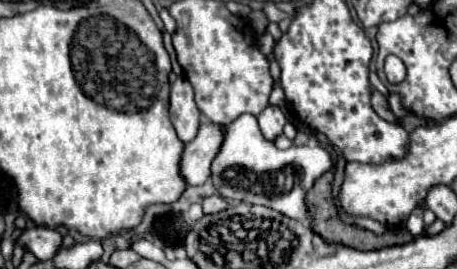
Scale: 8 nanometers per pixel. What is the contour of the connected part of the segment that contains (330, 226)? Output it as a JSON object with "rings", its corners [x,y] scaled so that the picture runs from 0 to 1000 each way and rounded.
{"rings":[[[729,632],[724,639],[711,639],[689,684],[685,699],[672,714],[667,729],[667,758],[672,758],[672,788],[676,788],[676,810],[681,810],[681,848],[689,870],[698,870],[702,885],[711,885],[720,907],[751,907],[751,914],[764,914],[764,922],[781,922],[781,929],[829,929],[829,922],[842,922],[842,914],[869,914],[869,907],[891,907],[904,892],[904,877],[886,855],[886,848],[860,848],[860,855],[847,855],[842,870],[834,877],[821,877],[816,862],[803,862],[803,855],[790,855],[781,840],[755,840],[742,810],[737,810],[737,781],[733,781],[733,758],[724,743],[724,669],[729,669]]]}

